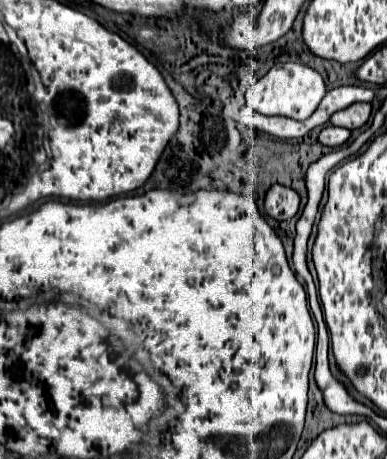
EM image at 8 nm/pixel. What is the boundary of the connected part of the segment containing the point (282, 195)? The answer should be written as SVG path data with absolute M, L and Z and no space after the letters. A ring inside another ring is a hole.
M274 184L266 194L264 208L266 208L266 214L276 220L290 220L292 216L298 214L300 196L292 188Z

